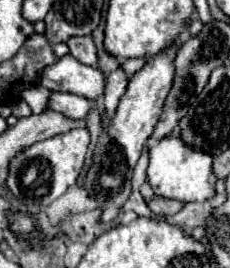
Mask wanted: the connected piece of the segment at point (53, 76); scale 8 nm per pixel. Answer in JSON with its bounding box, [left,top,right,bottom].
[38,53,104,101]

